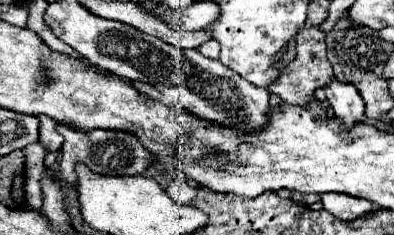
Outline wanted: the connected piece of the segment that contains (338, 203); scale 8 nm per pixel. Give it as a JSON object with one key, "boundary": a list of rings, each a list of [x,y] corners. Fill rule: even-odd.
{"boundary":[[[320,194],[324,210],[336,218],[360,218],[370,210],[370,202],[348,194]]]}

